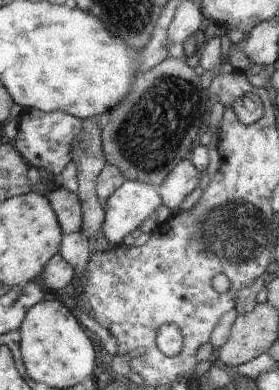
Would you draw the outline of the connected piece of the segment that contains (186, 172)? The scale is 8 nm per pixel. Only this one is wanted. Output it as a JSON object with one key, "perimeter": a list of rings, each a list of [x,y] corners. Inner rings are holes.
{"perimeter":[[[179,161],[168,174],[162,185],[155,187],[156,193],[162,198],[163,204],[171,210],[179,209],[180,203],[199,186],[201,173],[192,162]]]}

